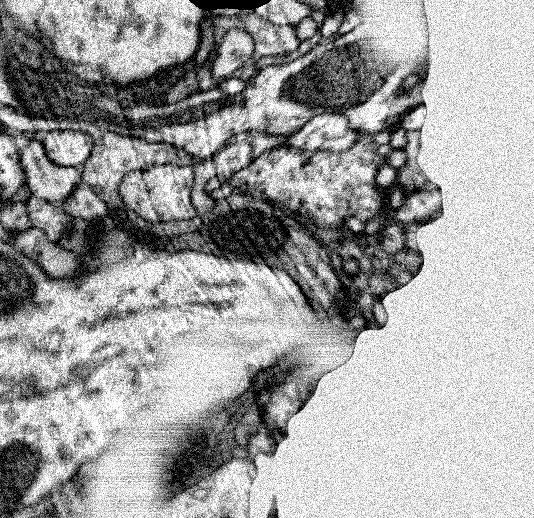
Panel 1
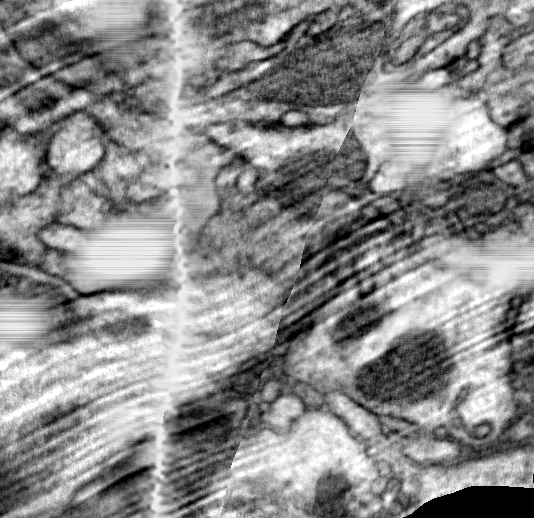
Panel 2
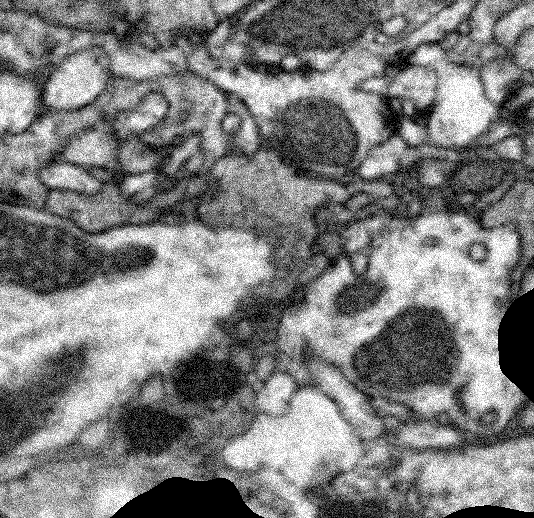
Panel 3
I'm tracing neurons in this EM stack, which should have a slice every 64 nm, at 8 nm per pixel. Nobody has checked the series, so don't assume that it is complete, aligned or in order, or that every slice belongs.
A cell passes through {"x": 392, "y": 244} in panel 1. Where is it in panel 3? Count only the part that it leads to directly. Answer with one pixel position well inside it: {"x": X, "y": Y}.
{"x": 432, "y": 173}

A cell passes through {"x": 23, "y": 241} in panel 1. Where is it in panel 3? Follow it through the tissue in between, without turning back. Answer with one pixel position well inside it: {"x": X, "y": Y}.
{"x": 95, "y": 213}

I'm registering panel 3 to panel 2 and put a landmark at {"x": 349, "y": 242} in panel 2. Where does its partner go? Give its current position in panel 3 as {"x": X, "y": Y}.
{"x": 339, "y": 227}

